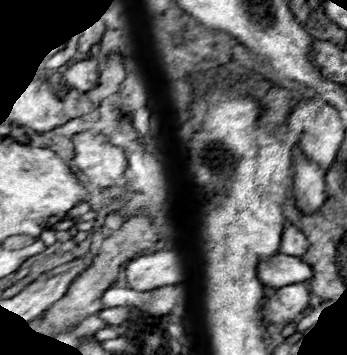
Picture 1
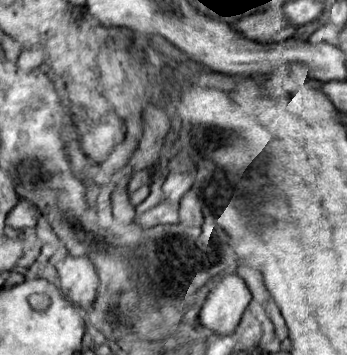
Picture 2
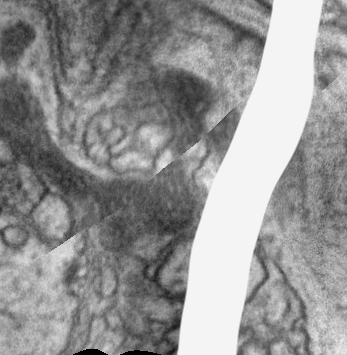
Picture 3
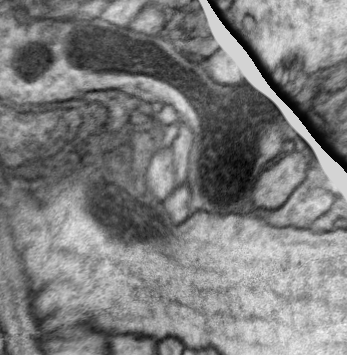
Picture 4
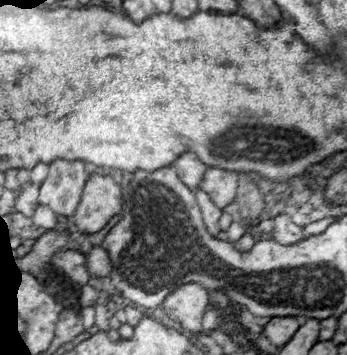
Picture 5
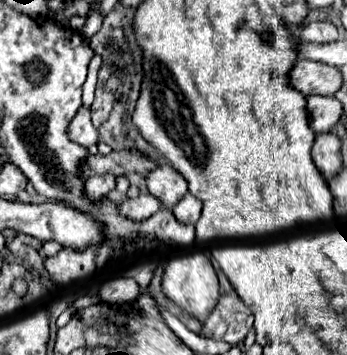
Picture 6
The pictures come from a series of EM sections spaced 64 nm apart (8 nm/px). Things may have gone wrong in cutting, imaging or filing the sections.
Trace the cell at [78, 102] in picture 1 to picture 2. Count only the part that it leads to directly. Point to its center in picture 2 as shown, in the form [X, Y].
[31, 244]

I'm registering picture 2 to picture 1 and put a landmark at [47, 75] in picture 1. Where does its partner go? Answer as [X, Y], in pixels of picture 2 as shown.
[0, 231]

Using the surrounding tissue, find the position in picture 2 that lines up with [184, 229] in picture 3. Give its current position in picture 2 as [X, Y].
[215, 268]

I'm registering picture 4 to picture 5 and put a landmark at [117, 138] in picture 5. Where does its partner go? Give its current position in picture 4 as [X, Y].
[232, 242]

